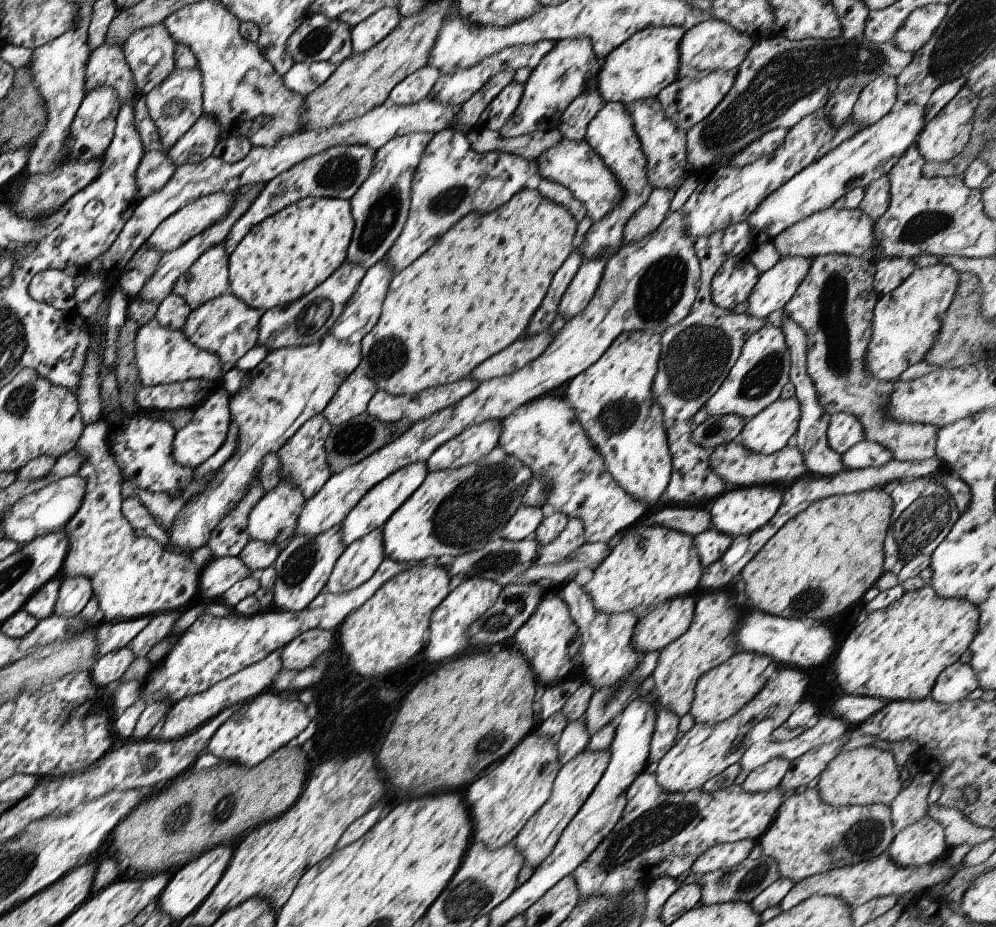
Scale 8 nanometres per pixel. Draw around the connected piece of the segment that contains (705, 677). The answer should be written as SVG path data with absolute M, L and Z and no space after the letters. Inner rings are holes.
M742 649L722 664L705 672L697 680L695 695L689 710L695 722L714 726L730 716L734 716L735 712L738 712L753 696L758 694L758 691L761 691L767 681L764 670L773 661L767 654L748 652Z

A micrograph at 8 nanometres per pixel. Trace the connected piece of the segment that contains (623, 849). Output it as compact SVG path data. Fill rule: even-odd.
M642 771L628 787L625 811L614 830L610 831L598 848L572 873L580 893L579 902L590 900L590 896L600 896L600 893L604 893L606 898L618 893L626 894L638 885L648 886L652 880L663 874L675 875L679 872L688 872L703 852L717 844L746 839L757 842L762 833L766 832L766 829L772 824L778 807L784 801L784 794L780 785L766 792L749 793L741 785L736 784L711 793L704 792L702 789L673 793L665 791L657 783L655 773Z

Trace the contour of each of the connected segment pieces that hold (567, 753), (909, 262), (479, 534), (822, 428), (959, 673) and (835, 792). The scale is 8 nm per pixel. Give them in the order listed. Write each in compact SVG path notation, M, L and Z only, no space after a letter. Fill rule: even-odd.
M584 718L568 722L557 743L561 766L586 749L590 737Z
M880 259L873 278L873 288L878 296L884 296L898 288L917 268L912 259Z
M498 445L472 464L430 471L418 490L383 524L385 556L396 562L420 564L442 557L457 557L475 551L491 540L502 538L503 528L522 505L525 486L532 476L531 470L517 456L507 453Z
M784 314L781 329L785 334L785 339L791 354L791 371L789 372L789 381L795 386L795 396L801 404L801 419L799 427L795 432L793 443L799 448L802 458L808 470L814 475L830 476L843 471L844 465L841 461L841 455L832 450L827 443L827 428L830 417L823 406L819 403L814 383L807 373L807 336L806 333L789 316Z
M959 660L948 665L936 679L930 697L942 704L952 704L965 699L979 687L978 677L972 665Z
M873 745L840 753L819 774L820 781L816 788L820 798L829 805L871 805L889 804L901 791L903 775L900 768L896 767L892 751L883 751Z

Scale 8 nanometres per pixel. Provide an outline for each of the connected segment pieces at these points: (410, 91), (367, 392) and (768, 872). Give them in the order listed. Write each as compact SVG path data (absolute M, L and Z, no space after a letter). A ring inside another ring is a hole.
M428 65L424 66L417 72L410 74L405 80L402 80L402 82L388 94L386 103L403 106L419 102L430 95L434 84L436 84L441 76L436 68Z
M351 373L342 382L322 414L333 427L349 422L367 411L368 404L376 392L376 384L368 376Z
M762 854L758 859L746 859L736 867L718 869L698 877L698 884L702 887L700 905L715 905L740 901L751 903L760 892L768 888L780 878L779 870L774 859Z

